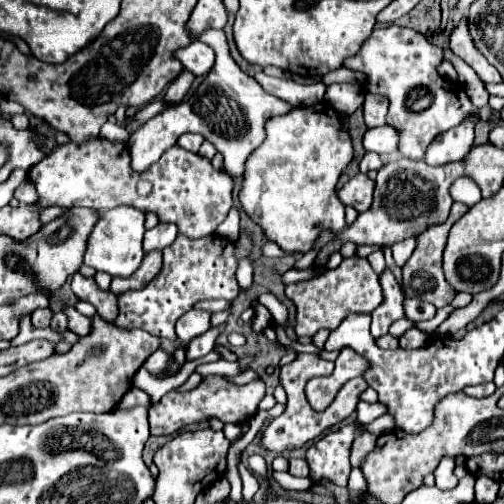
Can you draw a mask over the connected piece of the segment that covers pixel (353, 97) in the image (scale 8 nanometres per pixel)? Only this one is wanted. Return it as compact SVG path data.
M333 83L327 87L325 99L343 115L349 117L357 107L363 105L365 93L361 91L361 87L351 85L351 83Z

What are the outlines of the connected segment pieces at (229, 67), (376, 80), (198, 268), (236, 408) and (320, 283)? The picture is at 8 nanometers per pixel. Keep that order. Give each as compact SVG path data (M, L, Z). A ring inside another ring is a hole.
M205 29L197 41L207 43L215 51L215 65L207 73L207 77L199 83L197 91L177 105L167 107L167 111L159 113L157 117L149 119L145 125L141 125L131 137L131 165L135 171L145 171L149 165L153 165L163 151L175 145L175 141L183 133L199 133L207 141L211 141L217 151L225 157L225 171L233 177L243 177L241 167L245 165L247 157L263 143L265 131L263 125L267 119L275 115L285 115L291 111L291 105L277 99L275 95L269 95L263 91L263 87L255 81L255 77L243 73L239 65L233 61L229 43L223 29Z
M399 25L375 29L367 43L363 43L361 51L343 61L343 67L361 71L369 77L365 85L367 93L381 93L389 97L391 105L387 121L393 123L393 127L399 131L399 151L407 159L421 161L429 143L437 135L479 113L461 85L441 79L437 73L437 65L441 61L443 51L439 51L439 47L427 43L427 39L423 39L423 35L415 33L413 29Z
M239 231L237 241L229 241L215 235L203 239L189 239L179 235L167 249L163 249L161 273L143 289L127 291L119 299L119 319L113 321L117 327L139 327L160 338L176 339L175 321L185 315L195 301L203 299L225 299L237 297L237 265L239 259L249 257L253 239L247 231Z
M207 375L195 389L183 393L170 391L153 409L149 409L151 435L171 435L185 425L207 421L211 417L217 417L223 423L235 423L235 425L247 423L255 415L263 395L265 395L265 383L235 385L227 381L223 375Z
M363 257L343 259L337 269L321 273L309 281L291 283L285 287L285 295L297 305L295 333L299 337L315 335L323 327L335 329L349 313L371 313L383 301L379 277Z

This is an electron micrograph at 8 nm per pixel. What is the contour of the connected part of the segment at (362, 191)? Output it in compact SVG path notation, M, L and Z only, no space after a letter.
M357 173L339 189L337 197L341 199L343 205L349 205L357 209L357 213L363 213L373 203L373 189L375 189L375 181L363 173Z

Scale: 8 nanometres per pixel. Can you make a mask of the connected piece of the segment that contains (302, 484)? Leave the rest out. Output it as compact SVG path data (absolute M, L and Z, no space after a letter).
M273 473L273 477L275 477L275 481L277 481L281 487L285 487L285 489L297 489L297 491L301 491L301 489L311 489L311 487L313 487L311 477L299 479L299 477L293 477L293 475L289 475L289 473Z

